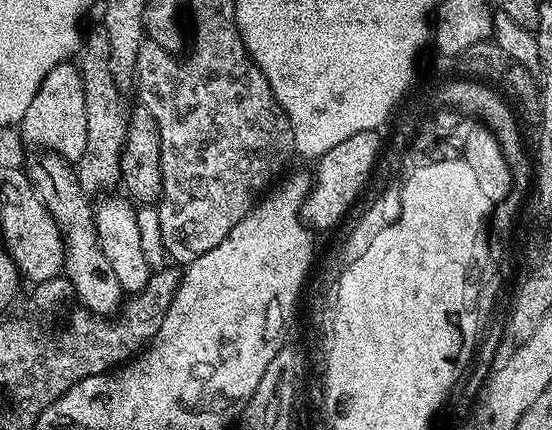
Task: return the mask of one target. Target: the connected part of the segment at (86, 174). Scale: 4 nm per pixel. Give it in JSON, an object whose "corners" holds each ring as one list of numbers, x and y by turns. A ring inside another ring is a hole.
{"corners":[[96,25,84,35,80,48,80,70,84,85,84,110,88,121,88,142,84,144,84,153,76,160,76,170,80,189,87,196,101,196,110,193,114,186,118,187,121,180,121,153,126,141,128,104,126,105,123,91,116,85,111,72,111,48,108,33,102,25]]}

